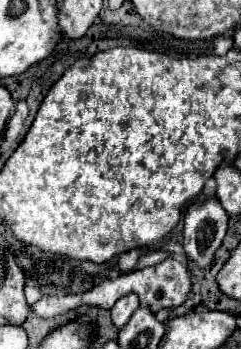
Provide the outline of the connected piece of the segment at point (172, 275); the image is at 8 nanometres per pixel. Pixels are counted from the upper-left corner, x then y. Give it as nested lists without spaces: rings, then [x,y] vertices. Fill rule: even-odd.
[[[168,258],[168,260],[164,260],[156,266],[148,266],[148,268],[142,268],[142,270],[134,270],[130,274],[122,274],[114,280],[100,282],[98,286],[94,286],[92,290],[82,294],[82,302],[92,304],[92,306],[102,306],[102,308],[112,308],[114,302],[118,298],[122,298],[124,294],[136,292],[140,296],[140,306],[148,306],[154,312],[158,312],[160,308],[180,306],[188,298],[190,288],[192,288],[192,284],[190,284],[190,278],[188,278],[188,268],[182,262],[178,262],[174,258]]]

